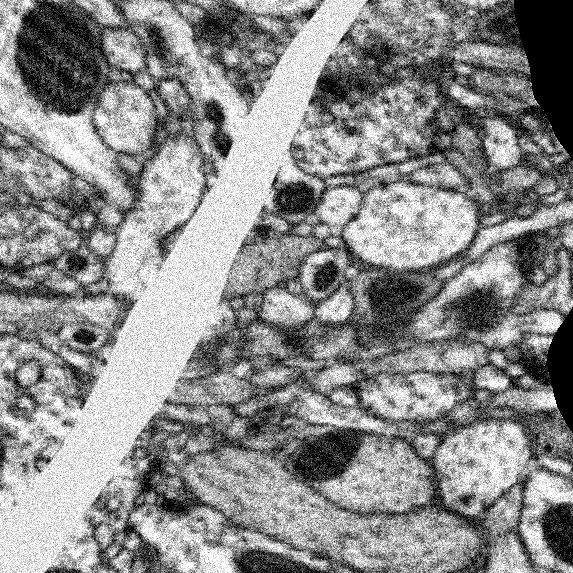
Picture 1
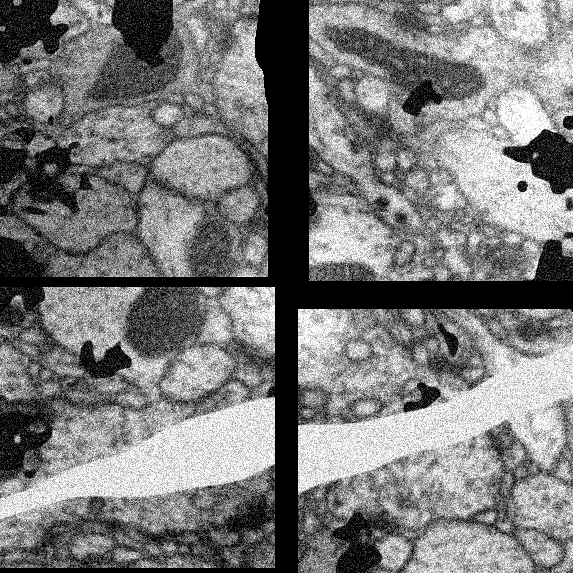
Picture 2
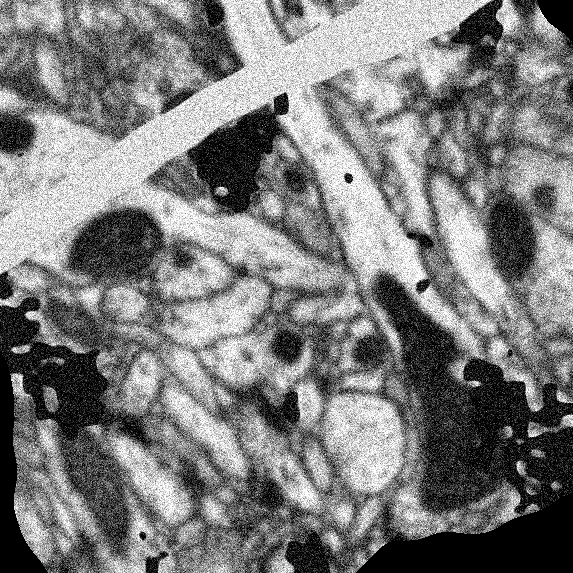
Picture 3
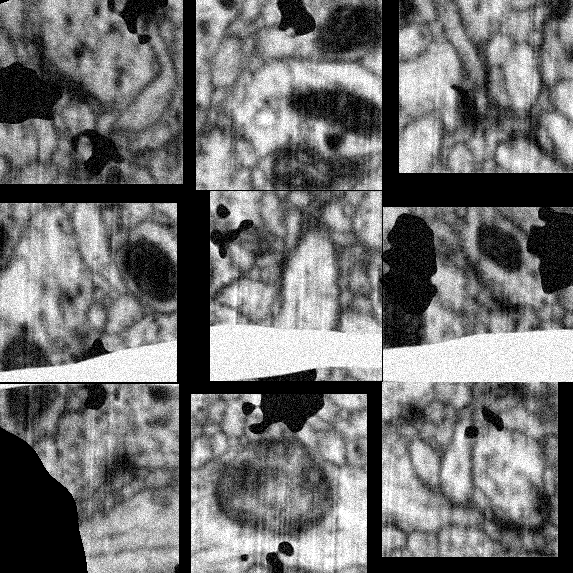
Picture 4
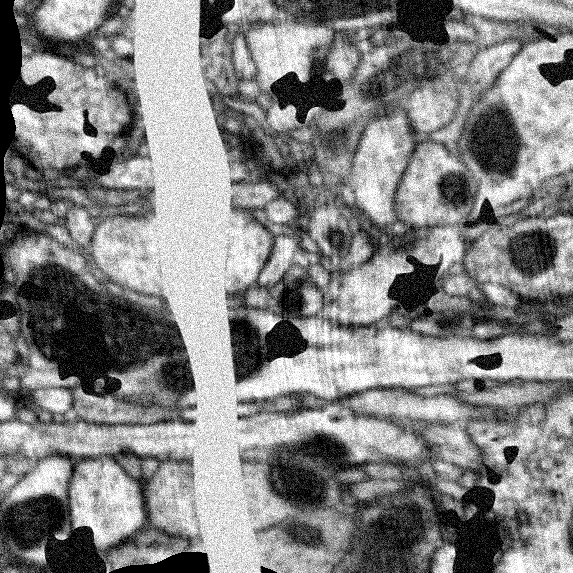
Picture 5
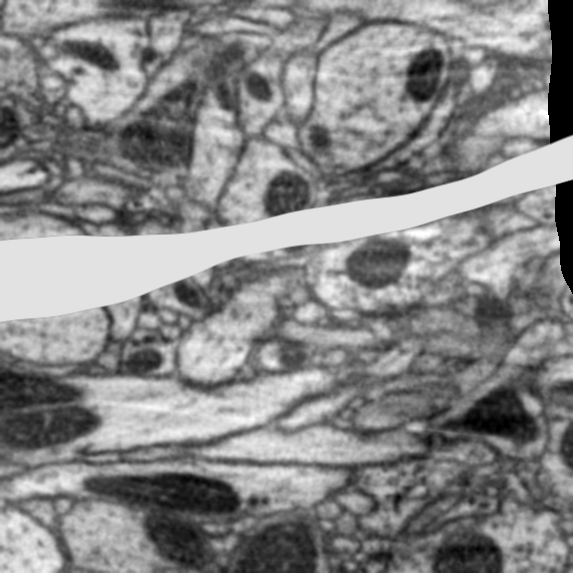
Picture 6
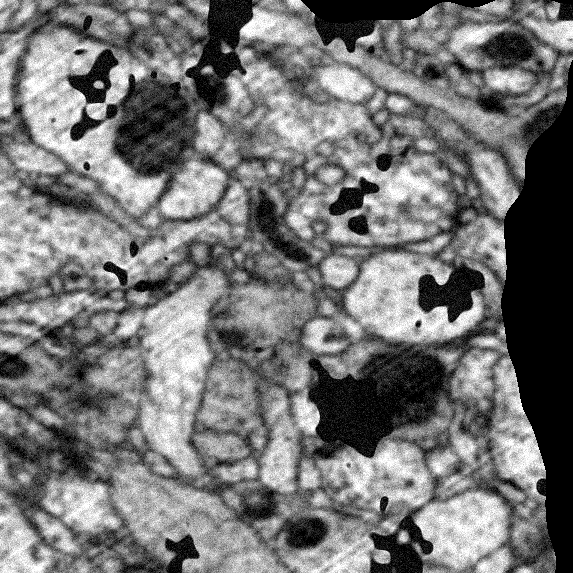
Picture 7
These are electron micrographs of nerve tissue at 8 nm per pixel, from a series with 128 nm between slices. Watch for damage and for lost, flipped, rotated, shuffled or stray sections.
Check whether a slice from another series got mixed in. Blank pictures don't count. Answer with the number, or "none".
4

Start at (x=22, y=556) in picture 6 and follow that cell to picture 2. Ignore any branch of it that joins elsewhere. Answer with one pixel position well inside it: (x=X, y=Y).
(x=201, y=166)

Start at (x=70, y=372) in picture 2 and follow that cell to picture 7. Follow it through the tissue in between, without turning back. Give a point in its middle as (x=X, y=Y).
(x=31, y=158)

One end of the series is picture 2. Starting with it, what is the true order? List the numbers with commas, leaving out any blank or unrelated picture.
2, 7, 1, 3, 5, 6

